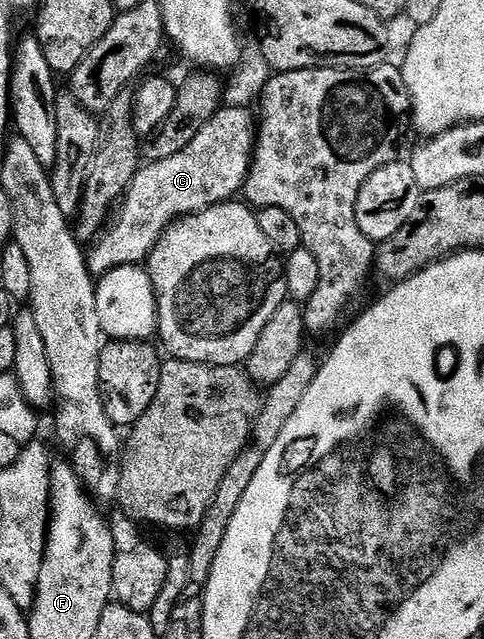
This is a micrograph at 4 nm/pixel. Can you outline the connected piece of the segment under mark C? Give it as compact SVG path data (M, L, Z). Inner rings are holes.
M222 106L187 146L165 159L146 162L139 169L120 202L115 223L100 236L102 239L94 249L86 250L87 269L92 276L103 276L117 266L146 262L172 222L230 201L244 190L258 136L258 120L253 111L249 107Z

